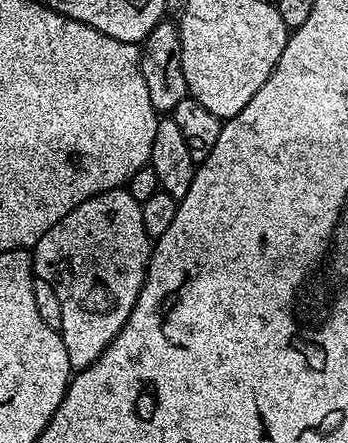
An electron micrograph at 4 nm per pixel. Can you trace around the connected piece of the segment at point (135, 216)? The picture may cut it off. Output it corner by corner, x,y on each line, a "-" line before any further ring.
125,188
101,192
85,200
85,204
77,204
69,216
57,220
57,224
53,224
53,228
37,240
33,248
35,277
42,285
44,282
51,286
55,293
55,302
59,305
57,329
63,335
72,371
78,372
94,364
101,352
109,348
117,332
121,332
125,320
129,320
129,312
133,312
133,304
137,304
137,296
147,278
152,245
153,240
145,232
145,224
141,221
141,203
133,200

